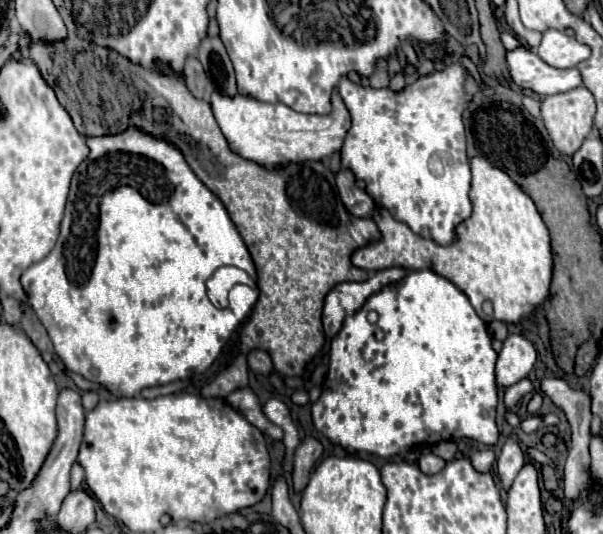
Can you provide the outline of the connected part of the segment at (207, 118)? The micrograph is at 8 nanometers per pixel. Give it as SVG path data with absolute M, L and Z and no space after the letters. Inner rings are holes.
M23 37L23 55L33 57L39 61L41 73L47 75L47 83L57 91L61 105L71 115L79 133L91 135L113 135L125 131L129 125L137 125L139 129L153 133L171 141L177 149L183 151L189 167L195 175L221 199L225 209L231 215L239 235L243 237L255 269L257 269L257 285L261 297L253 307L249 319L241 329L241 339L249 349L263 349L271 355L273 367L277 373L285 377L299 377L307 371L307 365L325 345L325 333L321 323L321 309L325 303L325 295L343 281L365 281L369 275L367 271L355 267L351 263L351 255L357 247L369 245L369 241L379 239L379 229L373 219L357 219L347 213L339 199L339 191L335 185L335 177L329 167L321 161L307 161L307 163L291 163L283 169L271 171L253 161L247 161L235 155L215 117L211 105L207 101L195 99L183 81L173 75L163 75L155 69L145 69L129 59L121 57L115 51L99 49L79 37L65 39L63 43L55 45L33 45L27 47L27 37Z

